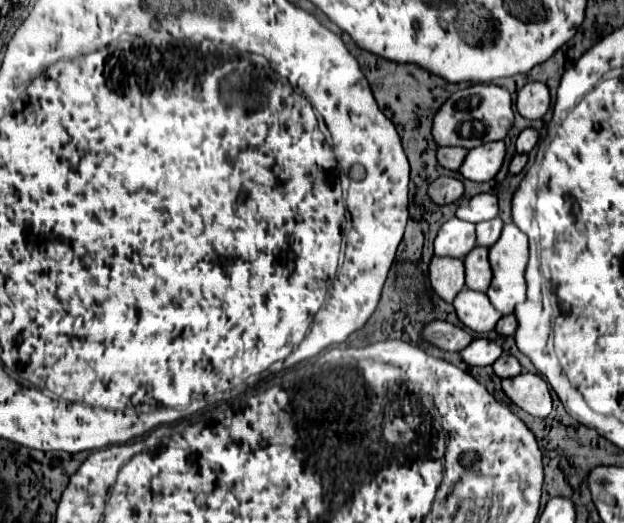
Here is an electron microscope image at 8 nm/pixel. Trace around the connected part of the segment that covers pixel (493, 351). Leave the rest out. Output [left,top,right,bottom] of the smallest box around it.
[459,337,503,365]

